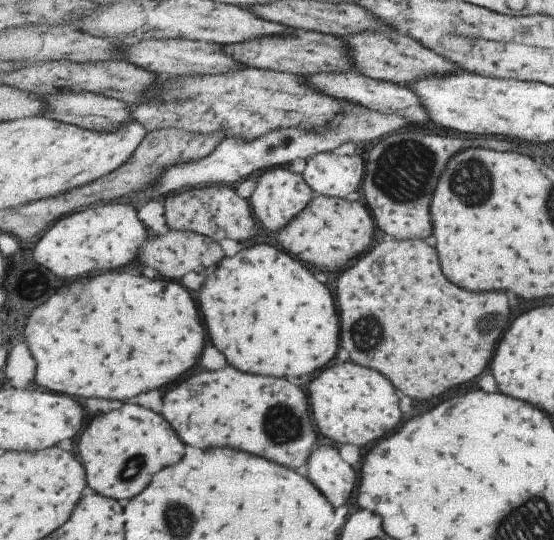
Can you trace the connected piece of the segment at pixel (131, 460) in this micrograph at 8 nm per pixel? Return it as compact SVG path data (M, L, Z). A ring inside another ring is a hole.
M124 404L120 410L96 416L78 438L79 456L86 465L89 486L96 492L130 500L140 494L156 472L178 462L186 454L186 444L158 412L138 404Z

